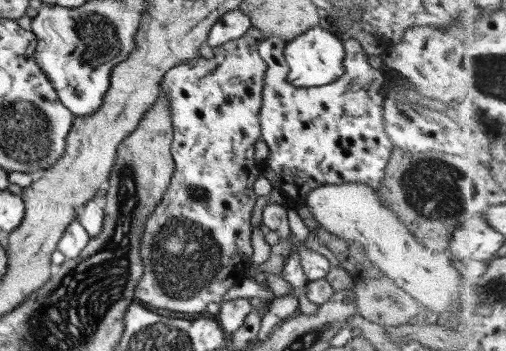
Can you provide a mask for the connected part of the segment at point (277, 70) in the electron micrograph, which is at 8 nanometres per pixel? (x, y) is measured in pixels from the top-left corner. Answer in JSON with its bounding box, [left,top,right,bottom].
[257,36,394,209]

